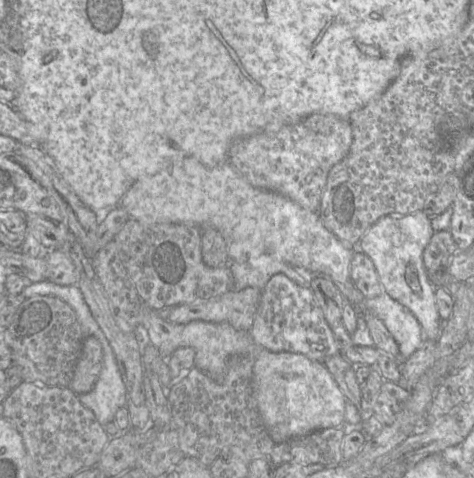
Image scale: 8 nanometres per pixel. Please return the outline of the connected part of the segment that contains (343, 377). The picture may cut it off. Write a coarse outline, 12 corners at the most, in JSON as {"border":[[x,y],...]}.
{"border":[[339,353],[324,365],[346,400],[361,413],[361,385],[352,363]]}

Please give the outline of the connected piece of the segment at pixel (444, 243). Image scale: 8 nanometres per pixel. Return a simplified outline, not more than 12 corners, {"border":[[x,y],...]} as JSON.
{"border":[[449,229],[437,231],[423,252],[428,272],[444,271],[458,251]]}

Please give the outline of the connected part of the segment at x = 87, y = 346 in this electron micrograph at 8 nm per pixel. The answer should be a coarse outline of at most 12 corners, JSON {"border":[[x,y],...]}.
{"border":[[84,338],[69,389],[91,391],[102,363],[101,343]]}

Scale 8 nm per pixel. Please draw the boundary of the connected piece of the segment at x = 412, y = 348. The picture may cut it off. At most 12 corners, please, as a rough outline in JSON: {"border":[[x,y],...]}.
{"border":[[386,291],[366,308],[383,321],[402,360],[423,342],[417,318]]}

